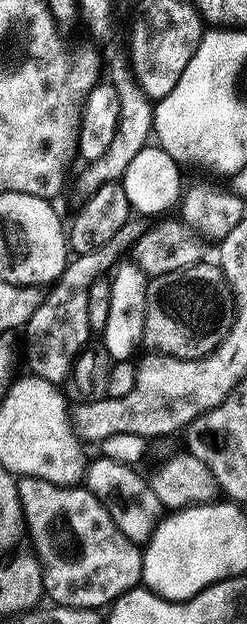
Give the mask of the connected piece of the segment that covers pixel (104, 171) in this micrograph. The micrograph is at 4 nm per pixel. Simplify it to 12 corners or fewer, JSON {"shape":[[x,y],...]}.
{"shape":[[132,75],[112,77],[121,106],[111,146],[77,176],[78,201],[120,181],[150,143],[153,104]]}

